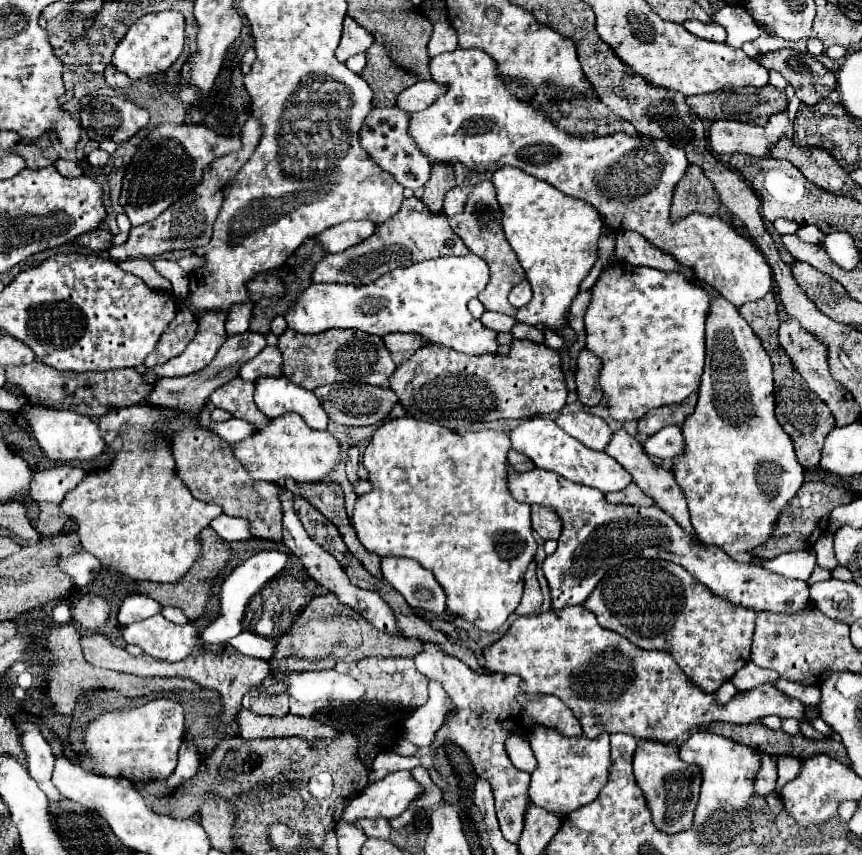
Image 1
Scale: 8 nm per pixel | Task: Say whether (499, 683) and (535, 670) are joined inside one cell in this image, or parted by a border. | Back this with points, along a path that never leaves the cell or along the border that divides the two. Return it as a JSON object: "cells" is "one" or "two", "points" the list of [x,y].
{"cells":"two","points":[[489,673],[517,675],[517,678],[521,680],[521,688],[527,696],[554,695],[555,698],[561,699],[571,712]]}

